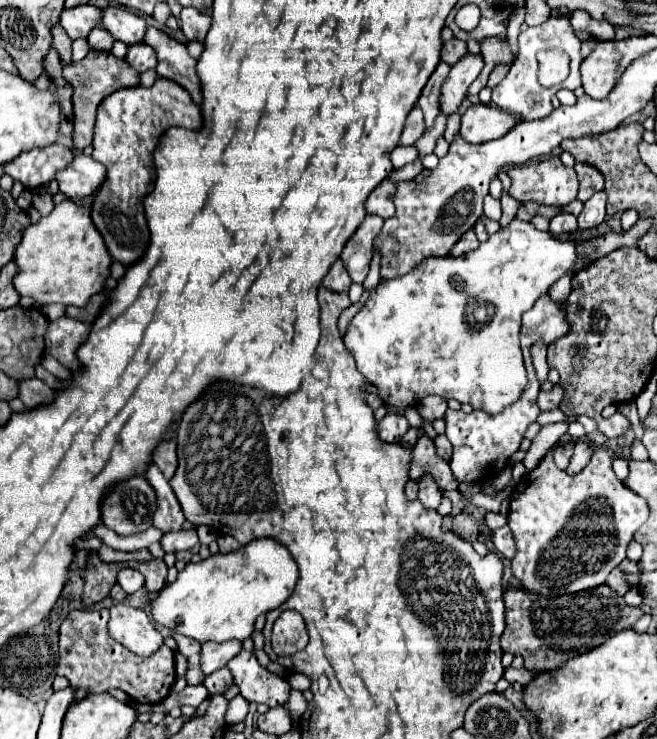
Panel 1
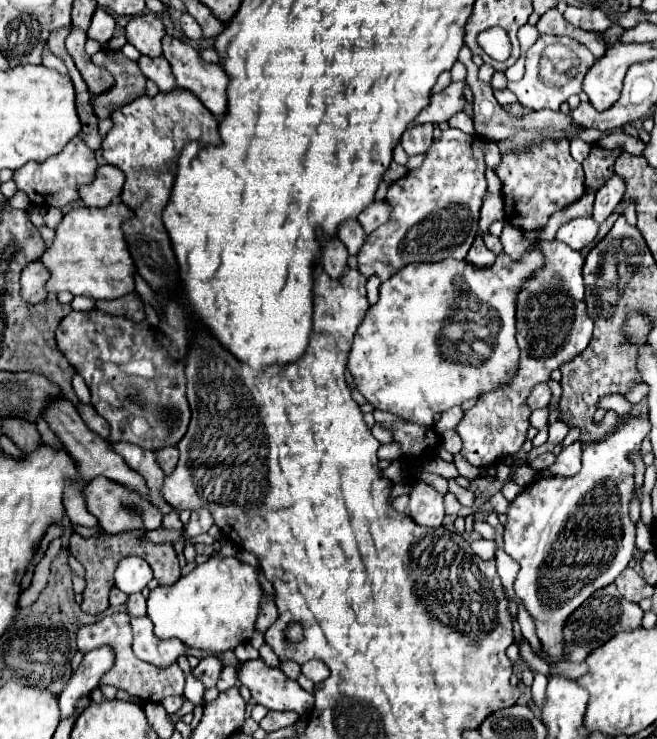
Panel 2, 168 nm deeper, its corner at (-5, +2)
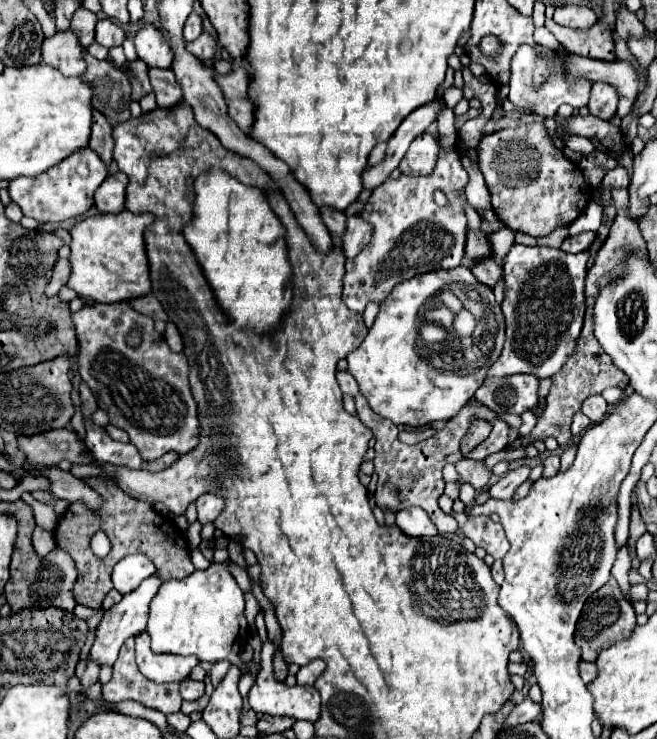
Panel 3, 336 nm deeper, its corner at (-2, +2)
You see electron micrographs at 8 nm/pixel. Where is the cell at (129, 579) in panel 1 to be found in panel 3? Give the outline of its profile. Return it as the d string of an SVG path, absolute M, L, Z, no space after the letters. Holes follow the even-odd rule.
M127 555L113 567L113 587L119 593L131 593L137 589L147 577L155 573L155 565L145 555Z

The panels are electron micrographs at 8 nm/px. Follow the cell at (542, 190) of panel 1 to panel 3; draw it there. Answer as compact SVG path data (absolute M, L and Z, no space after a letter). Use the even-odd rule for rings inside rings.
M543 121L517 125L513 129L501 129L491 135L485 135L477 145L477 153L479 153L481 173L485 175L487 189L491 191L493 211L499 217L499 221L513 231L523 231L533 237L549 235L555 227L573 223L591 201L591 187L585 183L583 173L575 163L567 161L561 149L555 147Z

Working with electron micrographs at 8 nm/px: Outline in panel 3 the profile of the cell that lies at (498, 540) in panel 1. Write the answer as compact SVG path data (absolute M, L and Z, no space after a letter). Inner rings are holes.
M359 395L355 399L355 405L357 405L359 419L363 421L363 425L367 425L375 433L375 439L377 439L377 443L375 443L375 473L379 475L377 493L375 493L377 505L381 509L389 507L393 511L401 511L401 509L407 509L411 505L417 505L417 507L425 509L428 515L431 515L431 520L435 523L439 534L448 534L457 531L459 525L457 525L454 517L441 513L441 509L439 509L438 499L443 495L443 487L445 487L441 469L443 469L445 463L455 463L459 457L463 457L459 453L459 441L471 429L473 419L483 419L483 421L491 423L493 429L491 429L489 437L483 443L479 443L469 453L471 459L485 459L491 453L503 451L507 447L509 425L505 421L497 419L495 413L489 411L485 405L467 403L451 421L447 421L445 429L437 431L433 437L429 437L429 439L425 439L425 441L421 441L417 445L407 445L407 443L399 441L399 437L397 437L397 425L391 423L391 421L387 421L385 417L379 417L373 409L369 409L367 399L363 395Z

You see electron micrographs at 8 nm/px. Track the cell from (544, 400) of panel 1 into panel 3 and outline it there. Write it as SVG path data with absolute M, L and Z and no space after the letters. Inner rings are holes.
M511 375L495 381L485 381L475 399L495 413L525 413L539 401L539 379L533 375Z

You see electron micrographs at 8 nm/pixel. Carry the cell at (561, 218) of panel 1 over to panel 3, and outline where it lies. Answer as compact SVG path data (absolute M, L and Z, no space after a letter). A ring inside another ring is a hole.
M585 231L585 233L579 233L579 235L571 235L571 237L567 237L563 241L561 249L567 251L567 253L581 253L593 243L593 239L595 239L595 233L591 233L591 231Z

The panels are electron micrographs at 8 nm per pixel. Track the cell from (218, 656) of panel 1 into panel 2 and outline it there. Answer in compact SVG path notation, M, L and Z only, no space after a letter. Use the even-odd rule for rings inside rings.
M210 655L210 657L204 657L200 661L200 665L190 671L196 679L200 679L204 683L204 689L210 689L210 687L216 687L216 681L220 677L220 669L222 669L222 661L218 657Z

